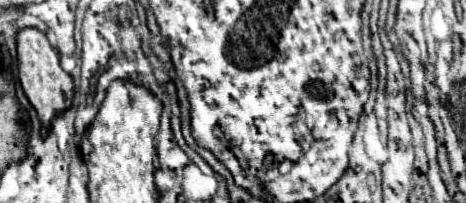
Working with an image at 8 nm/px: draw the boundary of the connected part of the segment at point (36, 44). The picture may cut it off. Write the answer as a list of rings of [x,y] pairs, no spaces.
[[[35,28],[21,30],[17,34],[17,58],[19,58],[19,82],[29,98],[31,106],[35,108],[39,122],[41,122],[41,136],[49,134],[53,118],[69,110],[73,102],[73,78],[61,68],[57,52],[51,48],[47,36]]]

